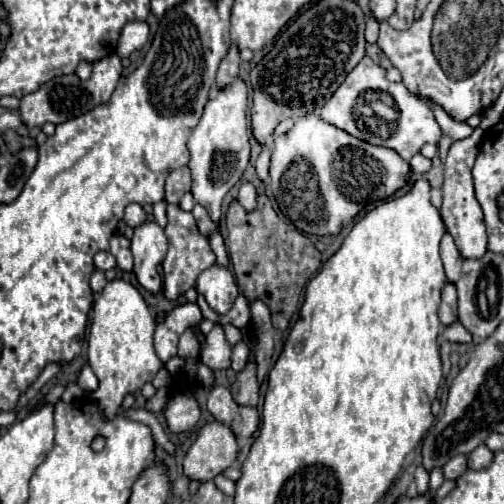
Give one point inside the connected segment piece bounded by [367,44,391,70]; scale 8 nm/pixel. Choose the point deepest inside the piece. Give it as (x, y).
(373, 50)

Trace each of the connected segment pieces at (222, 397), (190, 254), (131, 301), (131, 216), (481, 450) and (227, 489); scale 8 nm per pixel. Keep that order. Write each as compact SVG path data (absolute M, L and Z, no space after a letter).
M211 386L207 396L207 410L215 416L215 420L227 424L237 436L249 438L259 428L257 410L233 402L231 392L225 386Z
M167 204L165 234L169 238L169 252L163 260L163 296L167 300L177 300L181 294L187 292L187 288L195 286L199 272L203 272L211 264L215 264L215 254L213 254L207 238L201 236L201 232L197 230L193 214L181 210L179 204Z
M111 280L97 294L93 304L93 322L89 330L89 366L99 378L99 388L91 394L97 406L103 408L107 418L117 414L125 394L141 390L141 386L163 368L163 362L157 358L153 348L155 334L155 316L143 300L141 292L125 280Z
M129 204L129 206L125 208L123 220L125 220L129 226L135 228L135 224L141 224L145 218L147 218L147 214L145 214L145 210L143 210L139 204Z
M481 444L479 448L475 448L475 452L469 454L469 468L471 470L483 470L491 462L493 462L493 452L485 444Z
M223 474L215 476L215 478L213 478L213 484L215 484L223 494L229 494L229 496L235 494L235 482L231 482L229 478L225 478Z

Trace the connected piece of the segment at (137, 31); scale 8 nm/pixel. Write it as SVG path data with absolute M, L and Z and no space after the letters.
M127 22L123 26L119 44L117 44L117 56L129 56L133 50L139 50L145 46L149 38L149 26L147 22Z

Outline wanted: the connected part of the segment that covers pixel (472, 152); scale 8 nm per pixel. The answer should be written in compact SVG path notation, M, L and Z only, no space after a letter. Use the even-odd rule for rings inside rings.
M477 128L469 138L459 140L451 146L447 160L443 164L443 208L441 208L441 218L447 228L447 232L453 236L459 254L463 258L479 258L487 252L487 232L485 232L485 222L483 222L483 210L475 198L473 192L473 178L471 178L471 168L473 162L479 154L483 132Z

